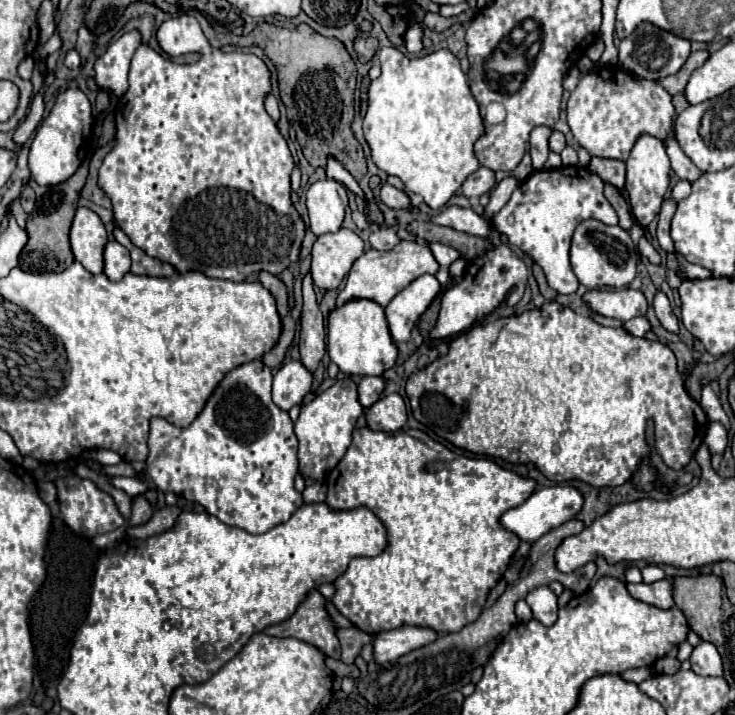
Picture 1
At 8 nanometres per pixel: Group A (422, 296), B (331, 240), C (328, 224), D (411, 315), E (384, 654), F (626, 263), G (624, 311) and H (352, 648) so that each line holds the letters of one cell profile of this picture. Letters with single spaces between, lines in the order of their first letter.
A D
B
C
E
F
G
H

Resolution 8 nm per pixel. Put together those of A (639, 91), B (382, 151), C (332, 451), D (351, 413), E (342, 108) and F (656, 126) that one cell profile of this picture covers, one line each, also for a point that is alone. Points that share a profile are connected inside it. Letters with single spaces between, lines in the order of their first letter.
A F
B
C D
E

